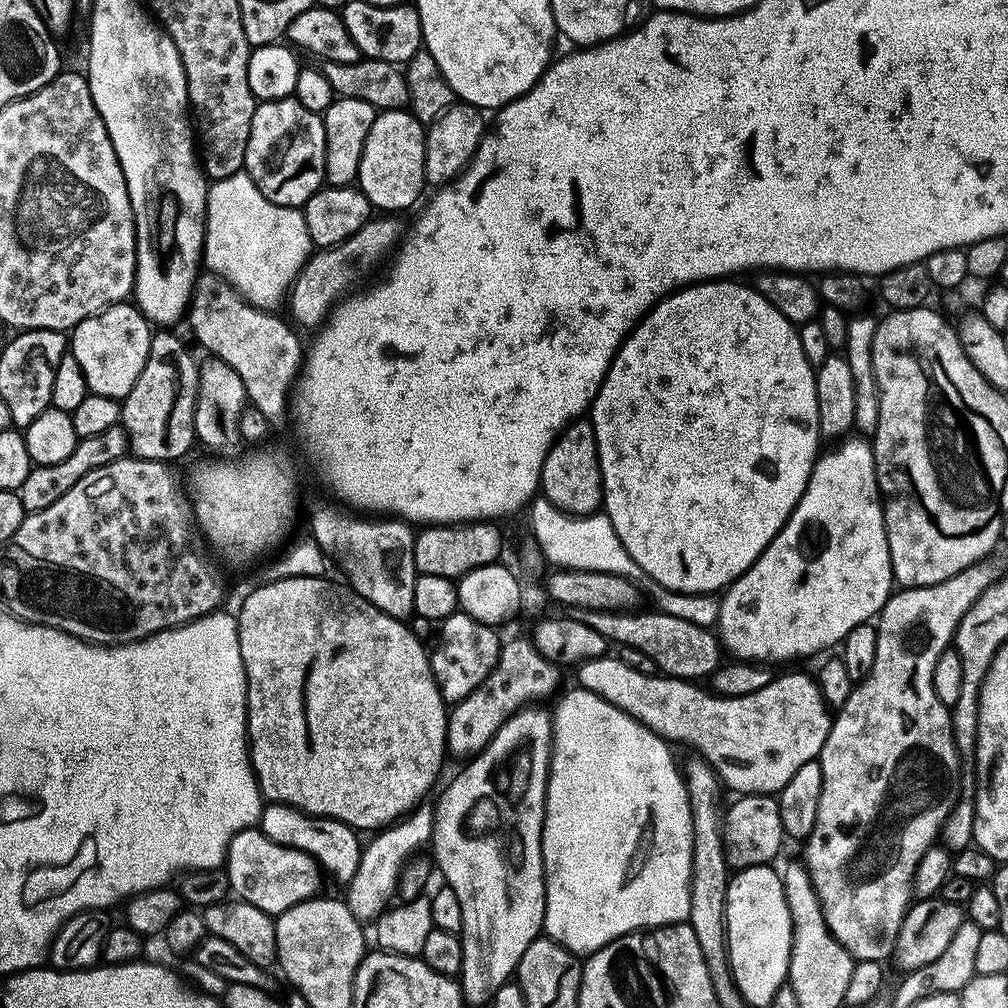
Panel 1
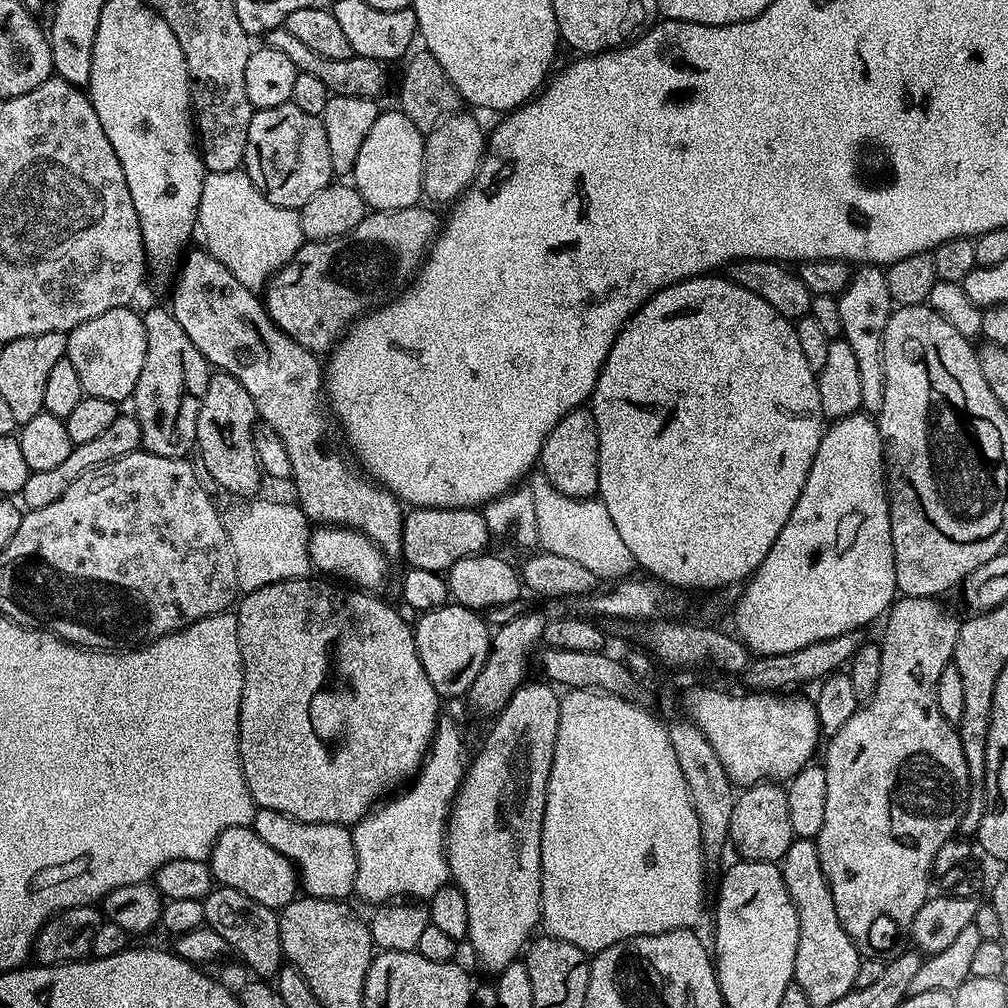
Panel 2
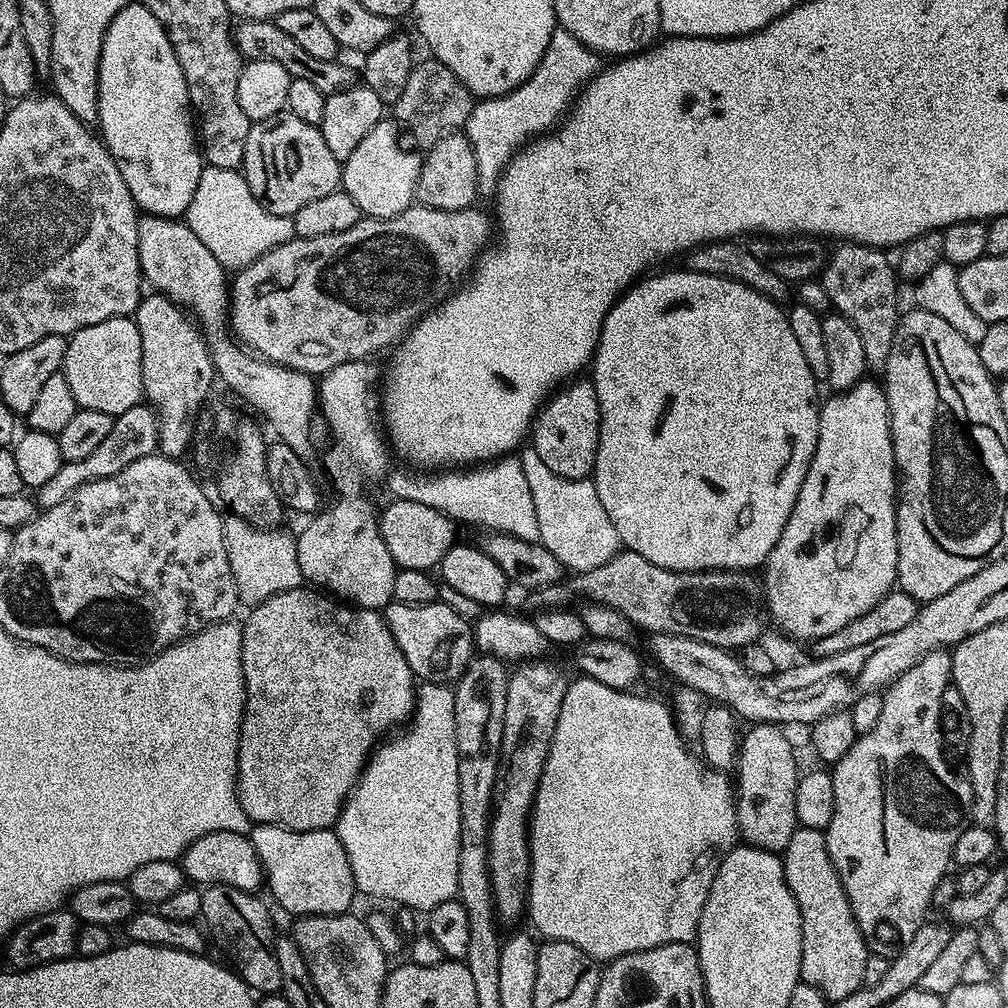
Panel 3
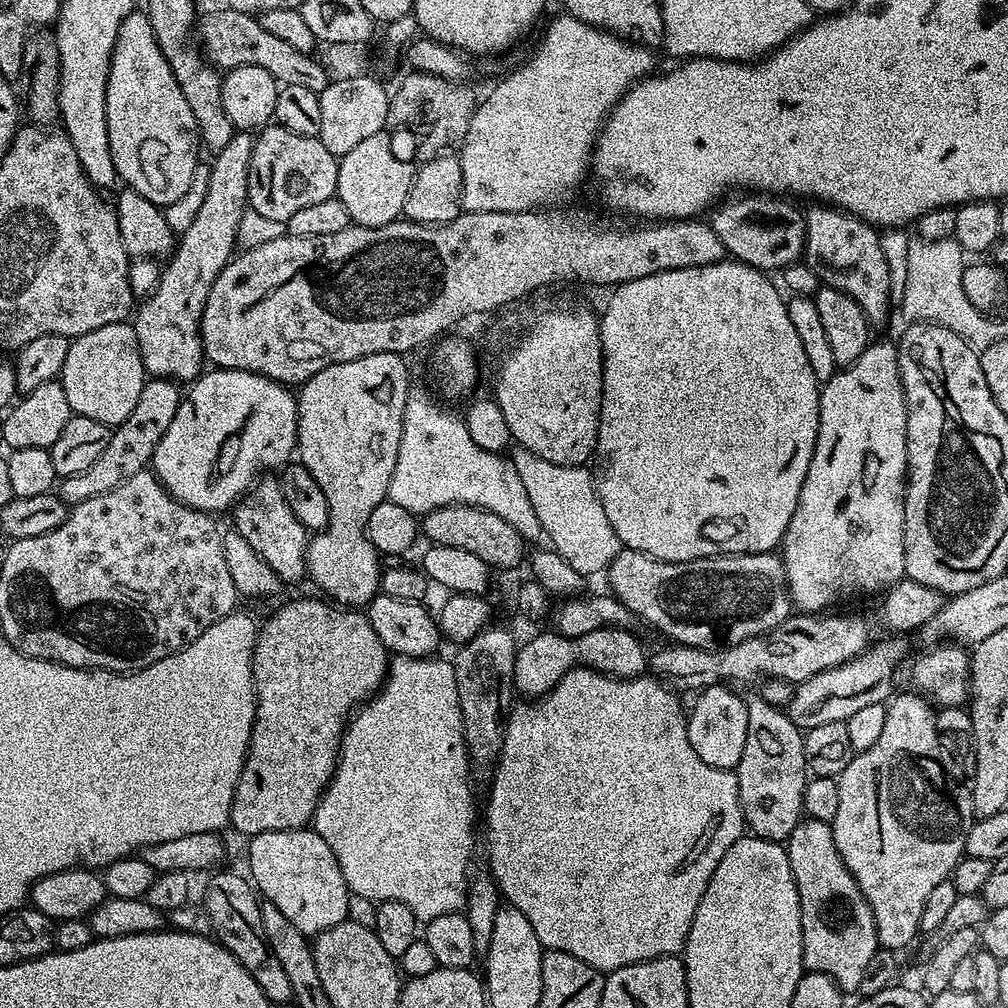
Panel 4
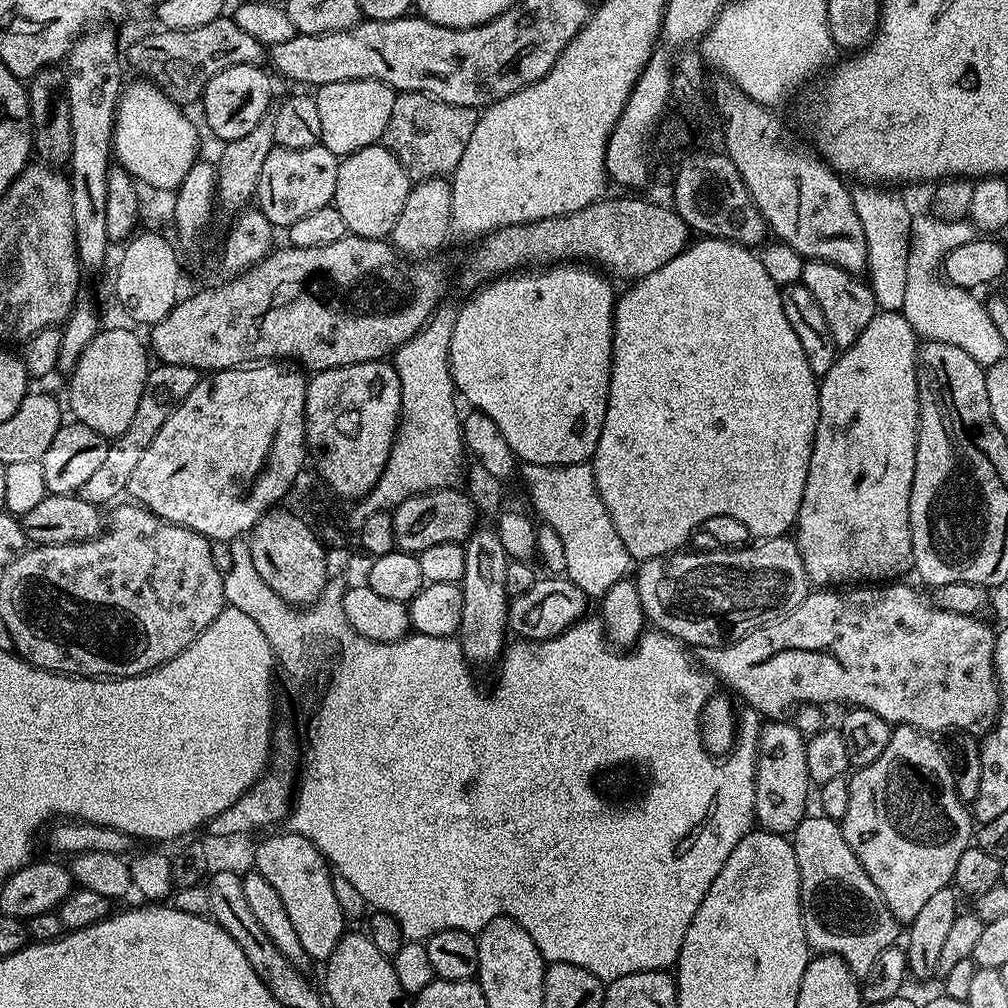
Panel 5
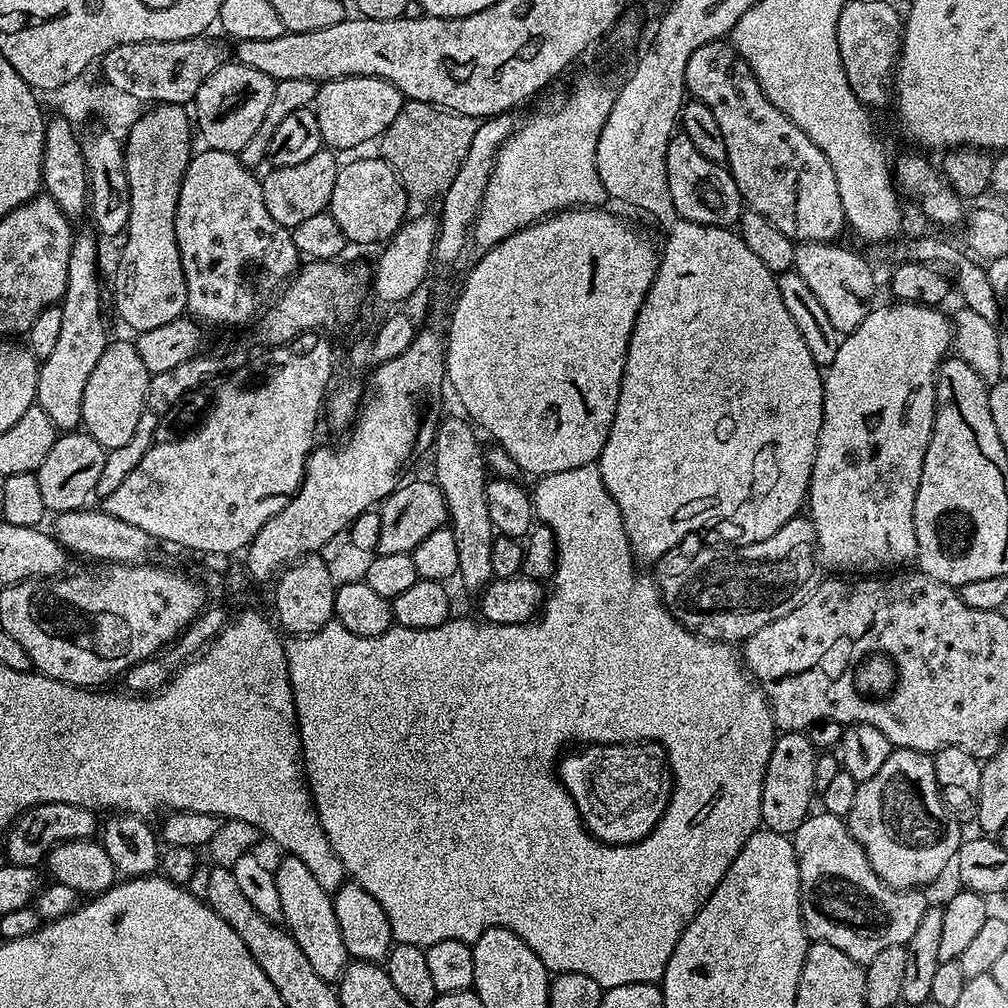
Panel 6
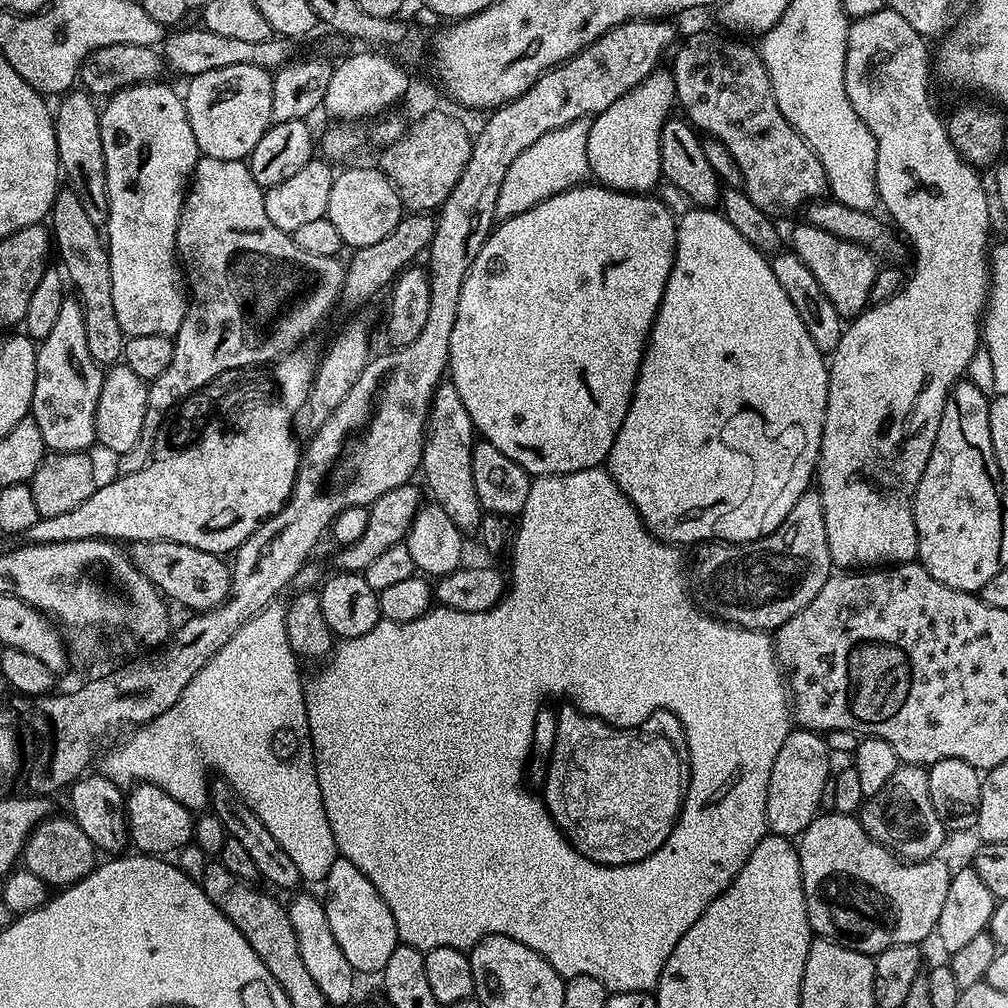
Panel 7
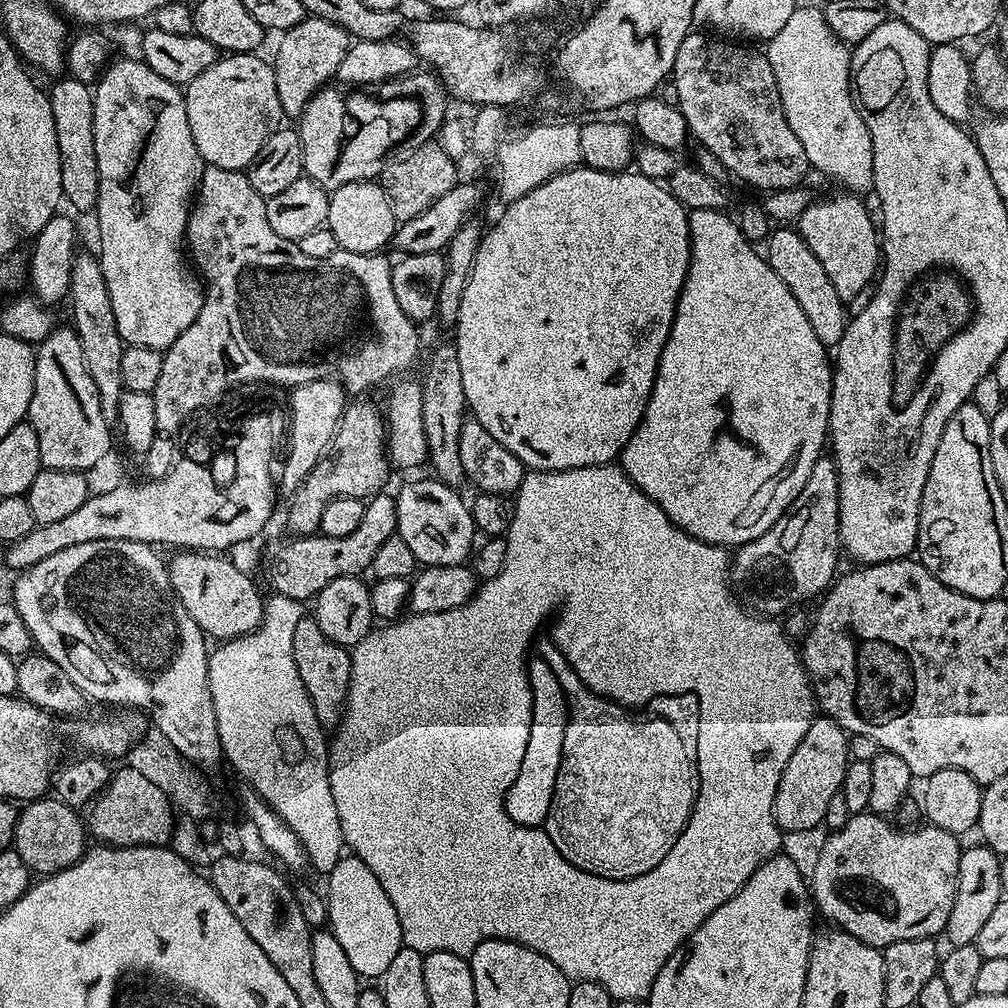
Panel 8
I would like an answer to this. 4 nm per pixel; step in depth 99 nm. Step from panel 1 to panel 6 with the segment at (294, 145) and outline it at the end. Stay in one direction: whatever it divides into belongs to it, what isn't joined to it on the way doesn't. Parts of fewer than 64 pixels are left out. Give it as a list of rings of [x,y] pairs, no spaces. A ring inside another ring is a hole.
[[[322,150],[314,154],[314,158],[306,158],[306,162],[298,162],[296,166],[272,168],[268,177],[263,177],[264,201],[266,210],[270,210],[270,218],[289,230],[298,226],[298,222],[306,222],[306,218],[325,211],[331,205],[334,194],[334,182],[338,171],[337,153]]]

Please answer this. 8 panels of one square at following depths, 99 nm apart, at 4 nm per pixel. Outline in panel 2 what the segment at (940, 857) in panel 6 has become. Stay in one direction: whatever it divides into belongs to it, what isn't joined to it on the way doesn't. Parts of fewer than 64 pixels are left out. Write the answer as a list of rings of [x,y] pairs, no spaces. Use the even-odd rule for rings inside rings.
[[[904,596],[897,599],[889,607],[886,613],[884,624],[884,640],[880,644],[880,673],[876,687],[863,701],[862,706],[857,707],[856,712],[848,719],[843,726],[827,741],[828,749],[824,752],[822,763],[826,774],[826,816],[822,822],[822,830],[816,837],[814,843],[820,859],[820,870],[828,883],[828,890],[832,895],[834,910],[840,919],[840,926],[854,943],[861,949],[873,948],[873,953],[891,953],[900,931],[907,929],[912,923],[914,914],[929,899],[928,892],[928,871],[931,873],[934,868],[938,850],[947,840],[953,839],[958,828],[958,813],[966,803],[966,793],[969,791],[968,767],[966,758],[962,754],[962,742],[960,733],[953,725],[945,720],[938,710],[936,701],[936,683],[938,674],[942,674],[945,664],[953,659],[956,650],[956,633],[958,631],[957,621],[952,621],[946,613],[940,609],[939,599],[931,596]]]

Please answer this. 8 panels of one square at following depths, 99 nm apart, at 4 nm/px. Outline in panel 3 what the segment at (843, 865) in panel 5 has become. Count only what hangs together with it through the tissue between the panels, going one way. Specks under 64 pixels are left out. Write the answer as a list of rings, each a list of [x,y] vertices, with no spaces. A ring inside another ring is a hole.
[[[797,826],[794,834],[790,834],[782,859],[786,886],[790,886],[802,918],[801,981],[822,990],[829,1002],[846,998],[846,994],[854,994],[864,984],[866,958],[870,953],[842,890],[842,882],[830,862],[824,832]]]

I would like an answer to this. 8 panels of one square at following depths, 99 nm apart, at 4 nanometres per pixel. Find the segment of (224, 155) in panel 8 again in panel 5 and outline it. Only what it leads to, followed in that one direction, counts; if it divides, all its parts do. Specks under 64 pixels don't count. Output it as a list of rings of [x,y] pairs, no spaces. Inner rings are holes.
[[[255,64],[230,66],[230,70],[214,74],[214,78],[210,78],[205,86],[202,97],[204,120],[220,142],[244,137],[249,130],[254,130],[254,126],[258,126],[258,122],[262,122],[264,116],[269,115],[270,105],[273,103],[272,80],[264,70]]]

